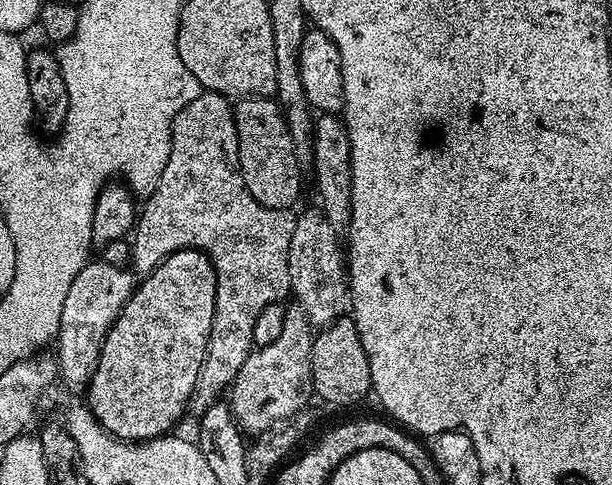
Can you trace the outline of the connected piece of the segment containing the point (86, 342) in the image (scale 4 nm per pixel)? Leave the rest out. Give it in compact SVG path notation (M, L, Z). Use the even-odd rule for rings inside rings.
M91 260L72 280L68 296L64 296L64 312L60 312L60 328L56 339L56 357L60 382L70 390L85 391L98 363L104 340L118 319L122 305L136 289L136 278L126 266L113 266L101 260Z

